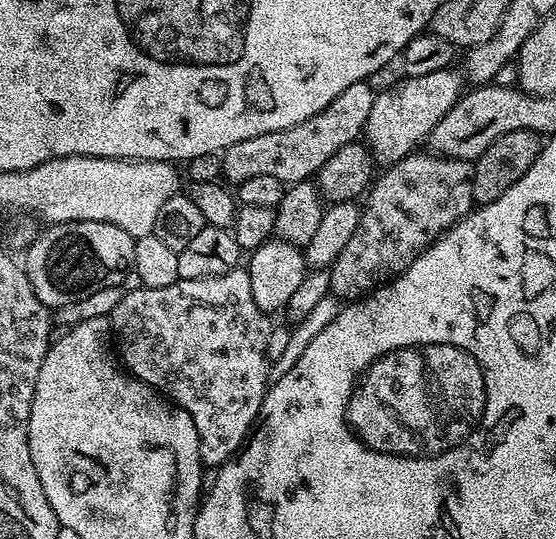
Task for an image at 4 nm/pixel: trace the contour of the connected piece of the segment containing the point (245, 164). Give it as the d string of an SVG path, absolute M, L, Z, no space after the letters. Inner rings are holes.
M366 81L349 85L334 97L334 101L330 101L330 105L326 105L326 109L314 113L314 117L298 125L290 125L290 129L246 137L246 141L230 145L222 155L223 178L232 185L246 181L246 177L259 176L278 177L278 181L285 185L311 180L322 165L342 149L342 145L350 145L363 136L366 117L370 117L376 96Z

